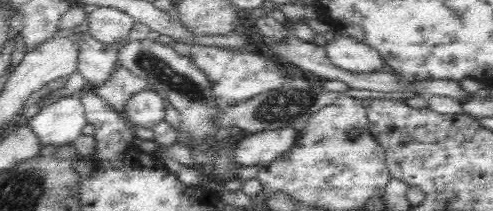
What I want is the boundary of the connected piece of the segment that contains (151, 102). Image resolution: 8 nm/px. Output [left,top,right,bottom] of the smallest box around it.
[124,89,164,128]

